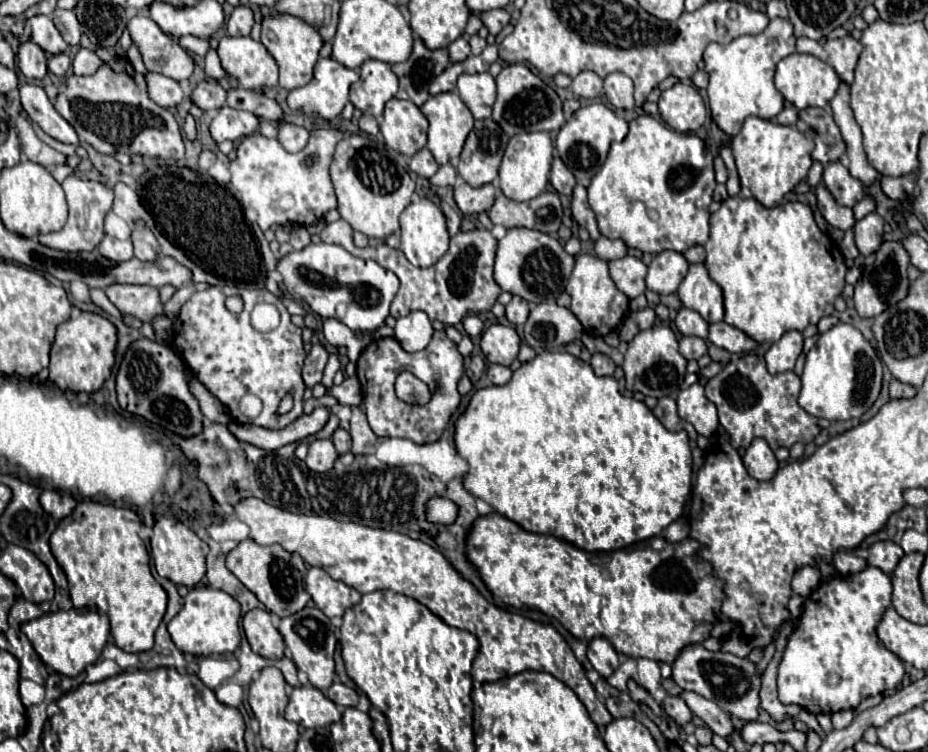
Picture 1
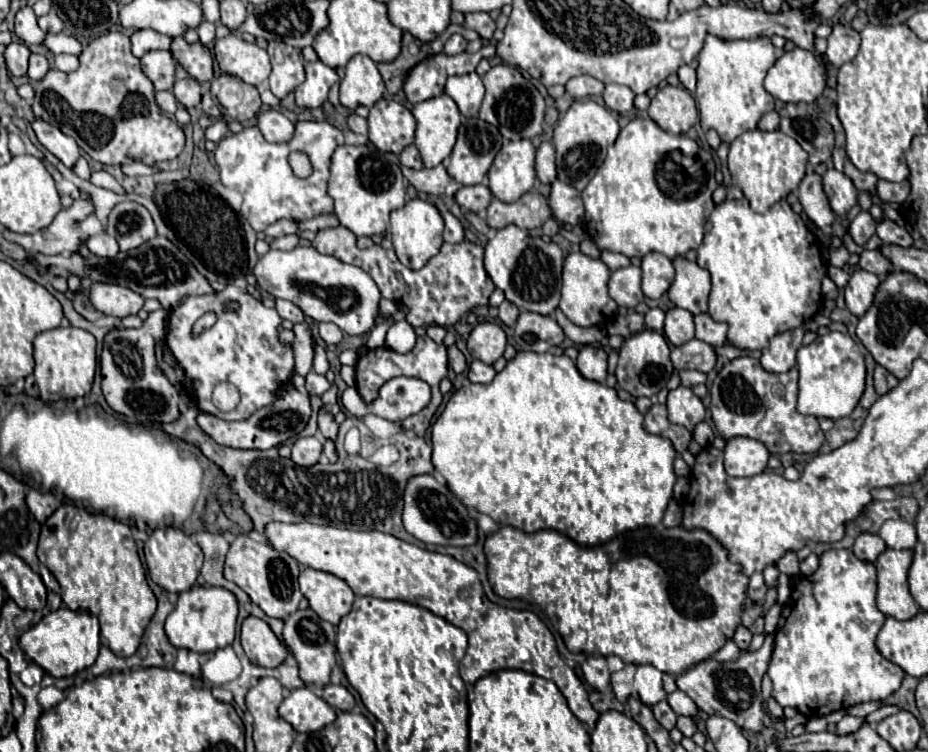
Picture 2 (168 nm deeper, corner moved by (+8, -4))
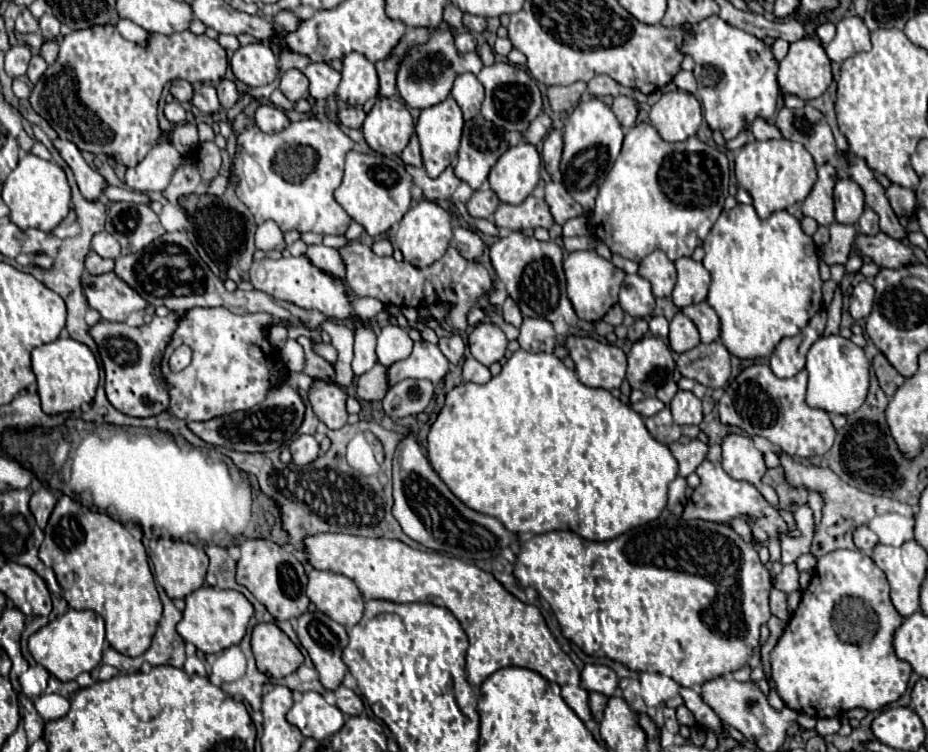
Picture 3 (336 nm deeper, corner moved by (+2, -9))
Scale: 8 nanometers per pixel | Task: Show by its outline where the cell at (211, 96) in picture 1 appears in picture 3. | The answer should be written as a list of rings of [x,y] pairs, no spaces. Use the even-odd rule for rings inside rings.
[[[175,80],[171,86],[171,94],[179,102],[191,102],[193,98],[193,86],[187,80]]]

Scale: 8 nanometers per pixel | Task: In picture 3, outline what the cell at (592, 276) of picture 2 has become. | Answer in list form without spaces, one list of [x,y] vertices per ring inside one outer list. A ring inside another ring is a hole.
[[[571,252],[565,262],[565,278],[567,278],[567,294],[573,304],[573,310],[585,322],[601,320],[607,310],[617,302],[619,286],[625,278],[625,272],[613,266],[609,260],[597,256],[597,252]]]

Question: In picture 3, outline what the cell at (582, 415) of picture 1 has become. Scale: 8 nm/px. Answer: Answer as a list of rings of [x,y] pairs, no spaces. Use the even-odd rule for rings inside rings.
[[[523,348],[513,352],[513,356],[503,364],[501,374],[491,378],[491,382],[487,382],[487,384],[463,382],[463,384],[455,386],[447,394],[445,406],[441,408],[437,420],[433,422],[427,440],[429,440],[429,444],[427,444],[429,462],[431,462],[433,470],[441,476],[441,480],[445,480],[449,490],[463,504],[467,504],[475,512],[497,518],[509,532],[515,532],[515,534],[523,534],[523,532],[543,534],[543,532],[565,528],[565,530],[577,532],[585,540],[595,540],[595,542],[613,540],[613,538],[625,534],[629,528],[635,528],[639,524],[647,524],[647,522],[659,518],[659,514],[667,506],[667,488],[677,478],[677,460],[673,458],[671,450],[665,444],[661,444],[649,436],[643,418],[633,408],[629,408],[625,402],[615,398],[609,390],[589,388],[589,386],[581,384],[575,370],[569,370],[555,354],[545,354],[545,352],[533,354],[533,352],[525,352]]]

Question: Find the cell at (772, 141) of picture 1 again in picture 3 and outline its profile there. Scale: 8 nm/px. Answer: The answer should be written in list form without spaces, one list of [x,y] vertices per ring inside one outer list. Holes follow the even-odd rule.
[[[787,138],[747,142],[735,158],[735,176],[739,186],[743,186],[751,194],[753,206],[761,218],[805,200],[817,180],[811,154],[799,142],[791,142]]]

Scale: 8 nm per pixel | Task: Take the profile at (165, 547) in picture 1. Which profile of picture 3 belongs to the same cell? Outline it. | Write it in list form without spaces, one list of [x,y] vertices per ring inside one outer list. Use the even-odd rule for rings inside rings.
[[[159,538],[151,562],[167,596],[185,598],[203,586],[209,558],[203,548],[189,542]]]

